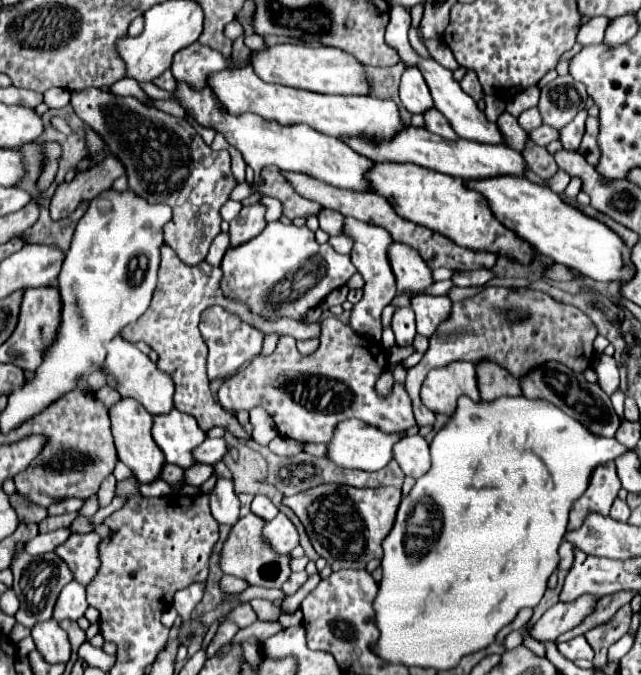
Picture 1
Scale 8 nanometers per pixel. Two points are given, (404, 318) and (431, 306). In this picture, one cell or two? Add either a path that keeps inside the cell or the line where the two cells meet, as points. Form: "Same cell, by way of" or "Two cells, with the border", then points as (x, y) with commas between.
Two cells, with the border (411, 307), (412, 311), (415, 313), (415, 324), (417, 325), (417, 334)

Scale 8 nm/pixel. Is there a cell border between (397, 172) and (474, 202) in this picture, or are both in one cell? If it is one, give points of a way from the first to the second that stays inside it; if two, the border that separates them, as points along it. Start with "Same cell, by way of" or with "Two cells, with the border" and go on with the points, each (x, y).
Same cell, by way of (424, 193), (437, 187), (461, 206)

